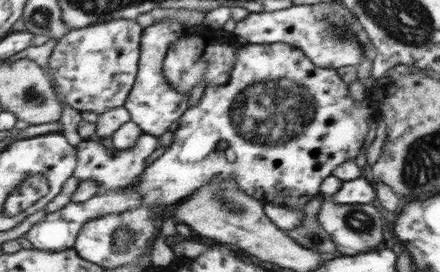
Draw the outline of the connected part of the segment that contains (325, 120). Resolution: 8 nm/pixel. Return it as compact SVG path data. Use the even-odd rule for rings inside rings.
M263 43L263 44L245 44L242 50L238 51L238 55L235 56L235 63L233 69L230 71L230 77L225 86L205 86L203 94L199 99L197 105L188 106L187 109L179 116L177 128L173 132L173 139L170 145L165 149L163 155L157 158L152 164L147 167L145 174L142 175L143 179L139 179L139 187L135 187L134 190L127 191L113 191L98 193L95 197L88 199L87 201L77 203L69 202L59 210L49 212L44 217L44 220L36 223L31 229L25 233L25 237L33 245L34 248L43 251L63 251L71 249L77 243L79 233L83 229L83 226L92 219L99 219L104 215L110 213L125 213L131 211L140 205L148 207L150 205L160 205L160 203L172 203L177 202L181 198L185 198L186 195L194 193L197 190L201 190L211 183L211 181L227 181L227 179L235 180L235 187L241 189L247 195L254 196L256 200L260 200L263 205L267 203L269 205L281 205L288 207L288 209L302 209L304 204L309 201L315 194L321 193L322 183L332 175L332 171L337 166L341 166L343 162L354 160L361 163L363 156L365 155L365 147L367 147L367 131L371 131L371 128L377 126L378 114L376 109L369 106L369 102L363 99L361 102L355 102L353 98L348 96L347 92L348 84L331 68L322 68L313 66L311 61L305 57L305 55L291 45L287 43Z

